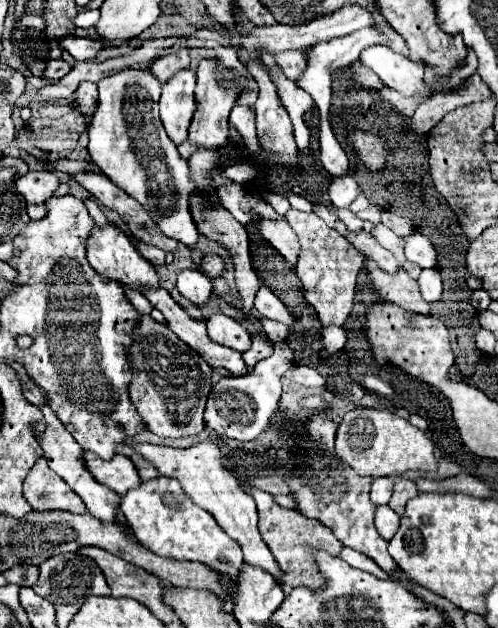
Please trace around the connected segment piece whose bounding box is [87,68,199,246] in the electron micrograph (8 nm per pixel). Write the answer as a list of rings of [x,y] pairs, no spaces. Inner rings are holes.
[[[125,68],[113,76],[103,78],[99,84],[99,106],[91,118],[89,126],[89,156],[103,170],[103,174],[113,180],[119,188],[123,188],[129,196],[143,204],[143,208],[153,216],[153,220],[161,226],[161,230],[187,246],[193,246],[199,238],[195,222],[189,214],[189,194],[193,192],[191,170],[189,164],[179,158],[177,146],[167,136],[161,120],[159,120],[159,96],[161,86],[155,76],[151,76],[149,68]]]

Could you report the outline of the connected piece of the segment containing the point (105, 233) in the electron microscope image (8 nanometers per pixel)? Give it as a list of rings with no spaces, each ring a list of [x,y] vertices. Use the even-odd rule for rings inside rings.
[[[107,222],[105,226],[93,226],[91,236],[85,240],[85,252],[87,252],[87,260],[89,260],[91,268],[95,272],[99,272],[101,276],[129,284],[131,288],[137,288],[137,290],[143,284],[147,284],[151,288],[159,286],[159,278],[157,278],[155,268],[137,252],[131,236],[121,226],[117,226],[115,222]]]

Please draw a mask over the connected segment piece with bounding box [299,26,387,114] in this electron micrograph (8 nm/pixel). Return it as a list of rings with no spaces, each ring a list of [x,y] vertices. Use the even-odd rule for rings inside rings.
[[[369,26],[369,28],[363,28],[363,30],[357,30],[349,36],[343,36],[343,38],[333,38],[329,42],[321,42],[321,44],[315,44],[311,48],[311,54],[309,54],[309,66],[307,70],[303,72],[303,76],[299,78],[299,86],[309,92],[319,108],[321,114],[327,114],[329,110],[329,104],[331,104],[331,72],[341,68],[341,66],[349,66],[357,60],[359,52],[371,44],[385,44],[387,42],[387,36],[383,36],[383,32],[377,32],[377,28]]]

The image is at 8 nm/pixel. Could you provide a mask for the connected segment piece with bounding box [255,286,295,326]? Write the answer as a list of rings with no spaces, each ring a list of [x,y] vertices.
[[[261,286],[261,288],[259,288],[259,292],[257,292],[257,296],[255,296],[255,308],[257,308],[259,314],[265,316],[265,318],[283,322],[283,324],[287,324],[287,326],[293,326],[293,324],[295,324],[293,314],[289,314],[287,306],[285,306],[267,286]]]

